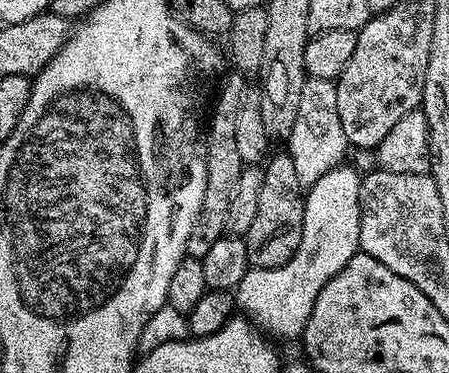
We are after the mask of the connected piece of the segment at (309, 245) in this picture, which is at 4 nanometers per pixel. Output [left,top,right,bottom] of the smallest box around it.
[233,164,360,339]

